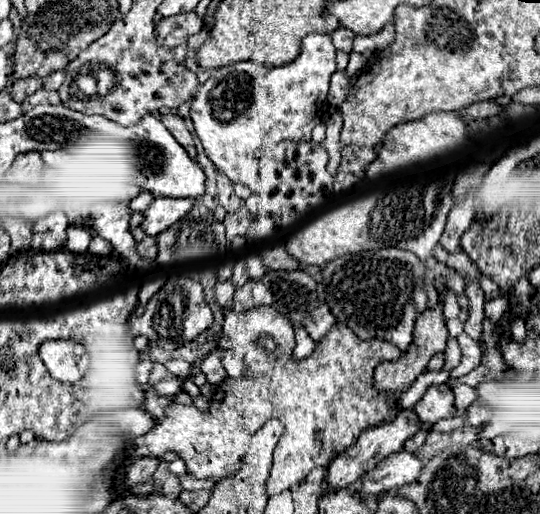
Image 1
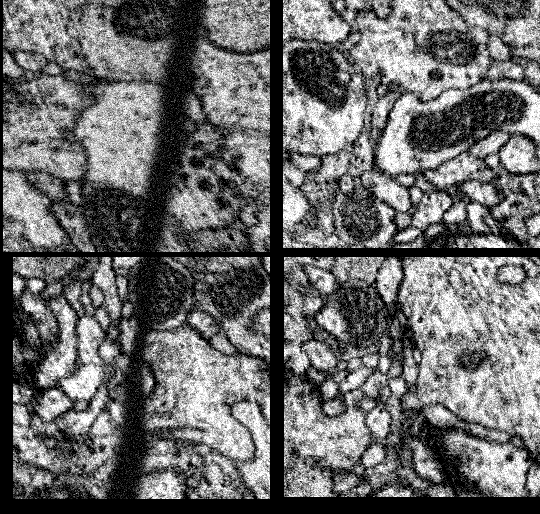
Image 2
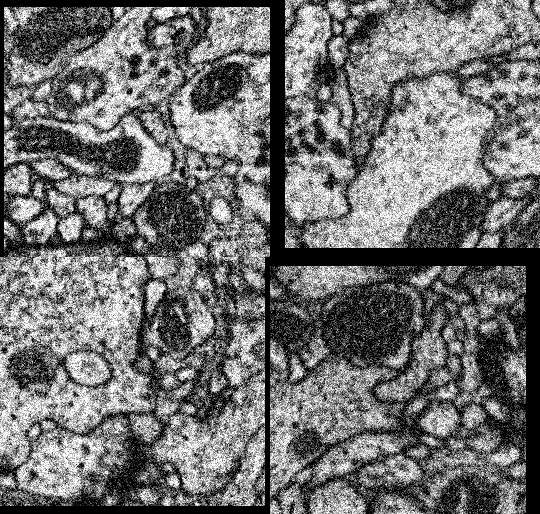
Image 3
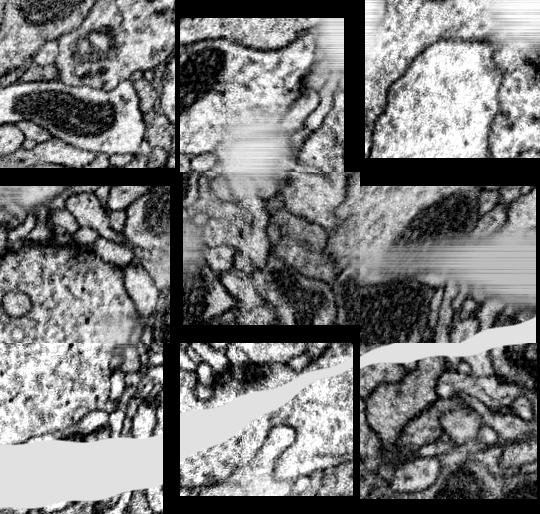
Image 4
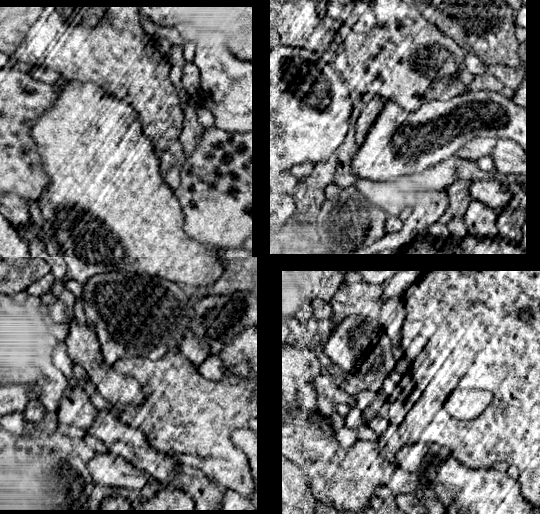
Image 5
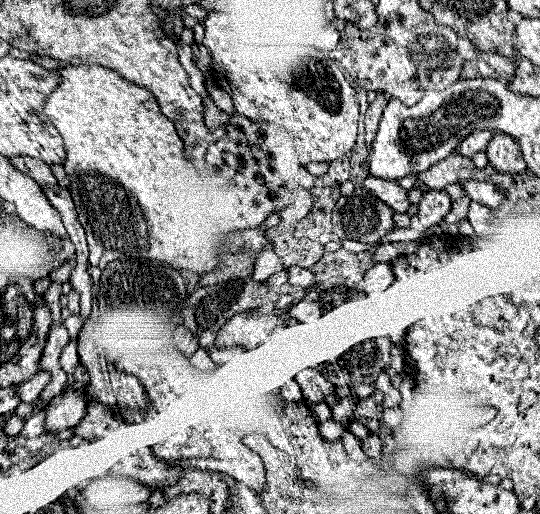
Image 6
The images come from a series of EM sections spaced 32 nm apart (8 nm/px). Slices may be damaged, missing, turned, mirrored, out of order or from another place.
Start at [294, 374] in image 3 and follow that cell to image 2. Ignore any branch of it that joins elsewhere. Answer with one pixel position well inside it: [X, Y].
[219, 342]

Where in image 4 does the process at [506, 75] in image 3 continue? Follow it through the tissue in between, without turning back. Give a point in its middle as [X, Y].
[539, 102]

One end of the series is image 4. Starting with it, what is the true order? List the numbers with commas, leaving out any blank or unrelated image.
4, 2, 6, 5, 1, 3

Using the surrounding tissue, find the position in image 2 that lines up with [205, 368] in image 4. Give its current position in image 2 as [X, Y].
[329, 385]

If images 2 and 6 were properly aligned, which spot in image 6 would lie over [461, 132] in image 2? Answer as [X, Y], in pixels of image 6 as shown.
[447, 132]

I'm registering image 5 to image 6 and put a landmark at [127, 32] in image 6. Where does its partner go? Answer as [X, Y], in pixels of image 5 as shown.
[121, 48]

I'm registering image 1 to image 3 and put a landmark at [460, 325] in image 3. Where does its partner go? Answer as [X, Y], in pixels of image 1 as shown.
[463, 304]

